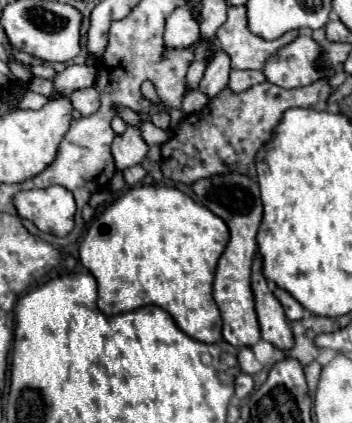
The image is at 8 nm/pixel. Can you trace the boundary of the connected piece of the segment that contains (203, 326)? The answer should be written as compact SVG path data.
M140 185L130 187L104 209L100 219L96 217L90 223L80 243L80 261L98 281L98 309L104 315L126 313L152 303L166 309L174 317L176 325L192 339L216 343L222 339L222 317L212 297L212 283L226 243L228 227L218 215L208 211L208 207L196 203L176 187Z

